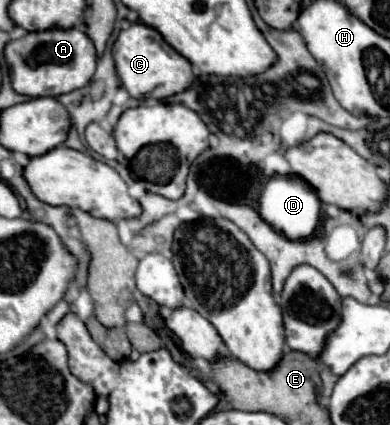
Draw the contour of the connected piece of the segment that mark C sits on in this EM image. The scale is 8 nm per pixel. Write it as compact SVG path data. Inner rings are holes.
M134 23L118 35L114 43L114 59L122 87L136 99L166 99L186 91L194 81L192 63L174 51L156 29L144 23Z

